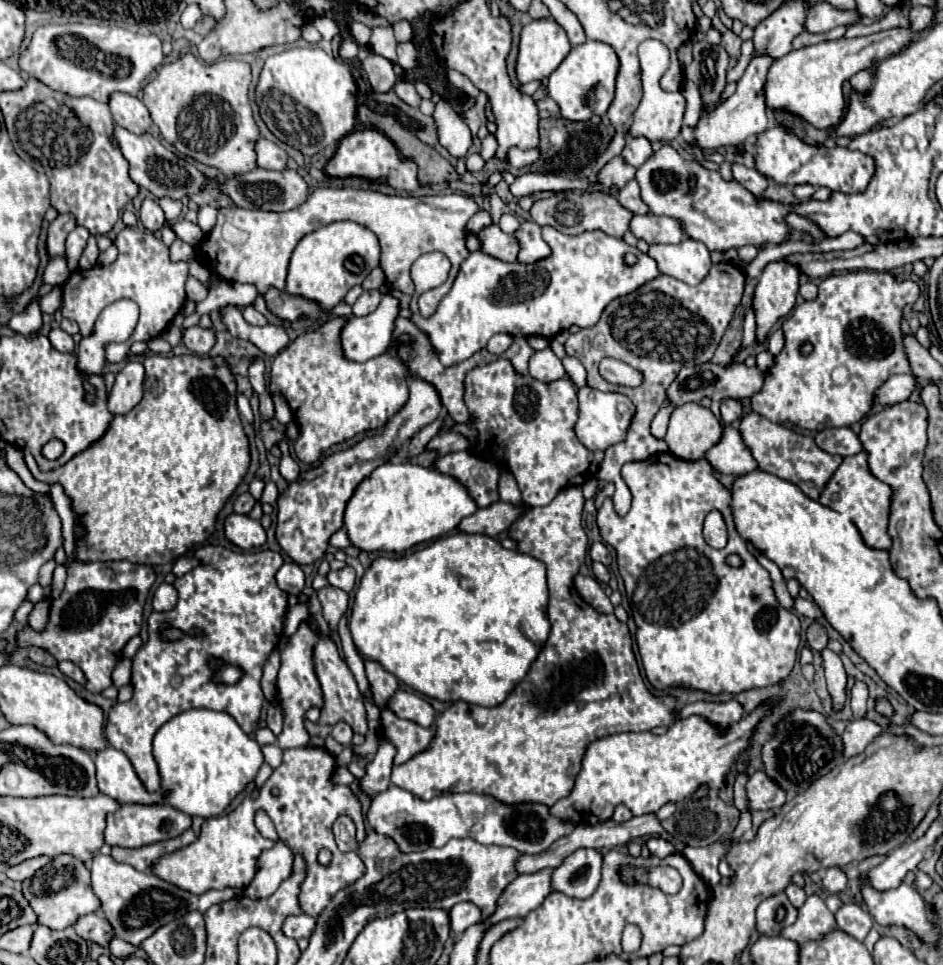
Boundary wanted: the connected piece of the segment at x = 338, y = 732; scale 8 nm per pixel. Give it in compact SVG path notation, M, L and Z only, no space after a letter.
M340 722L340 724L336 724L336 726L332 728L332 738L334 738L338 744L348 746L350 740L352 740L352 728L350 728L348 724Z

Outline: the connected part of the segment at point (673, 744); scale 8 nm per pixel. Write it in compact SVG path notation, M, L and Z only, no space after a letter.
M768 704L758 706L750 716L732 724L724 734L720 730L716 732L716 728L708 724L704 718L690 716L684 720L676 720L660 736L652 732L638 732L638 734L624 732L624 734L614 734L614 736L604 736L600 740L594 740L592 744L588 744L584 752L582 770L576 776L576 784L572 792L564 800L558 800L550 808L550 812L558 820L568 820L574 826L596 826L596 824L602 824L604 820L610 820L618 804L626 804L634 816L642 816L648 812L658 812L666 802L682 802L690 798L692 792L704 782L710 784L712 788L720 788L724 784L724 776L728 774L730 764L740 752L746 750L748 738L754 726L758 724L758 720L766 714L766 710L768 710Z

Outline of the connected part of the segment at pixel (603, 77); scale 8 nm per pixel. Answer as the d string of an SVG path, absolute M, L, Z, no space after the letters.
M586 40L574 46L564 62L548 78L548 96L560 106L560 114L568 120L590 120L594 114L606 114L610 102L614 100L616 76L618 76L618 56L612 46L596 40Z

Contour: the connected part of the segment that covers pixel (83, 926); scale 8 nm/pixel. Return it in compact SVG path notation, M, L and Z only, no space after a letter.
M100 914L80 916L80 920L76 920L76 924L74 924L74 930L84 940L92 940L100 946L108 946L108 940L110 940L110 934L112 934L110 924Z

